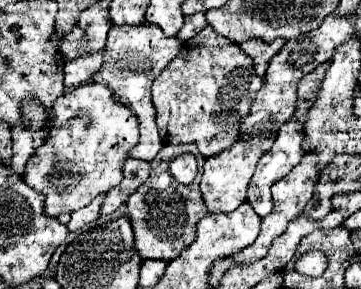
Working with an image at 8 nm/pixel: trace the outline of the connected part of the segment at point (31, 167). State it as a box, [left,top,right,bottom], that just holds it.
[22,84,140,218]

